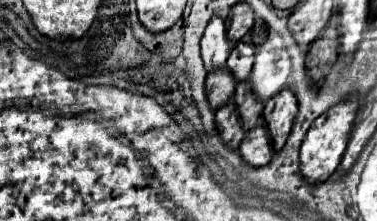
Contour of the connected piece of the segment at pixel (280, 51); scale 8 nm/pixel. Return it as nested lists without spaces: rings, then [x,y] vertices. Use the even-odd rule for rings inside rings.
[[[271,36],[257,48],[255,66],[251,72],[251,90],[259,100],[269,100],[285,88],[291,58],[279,36]]]

